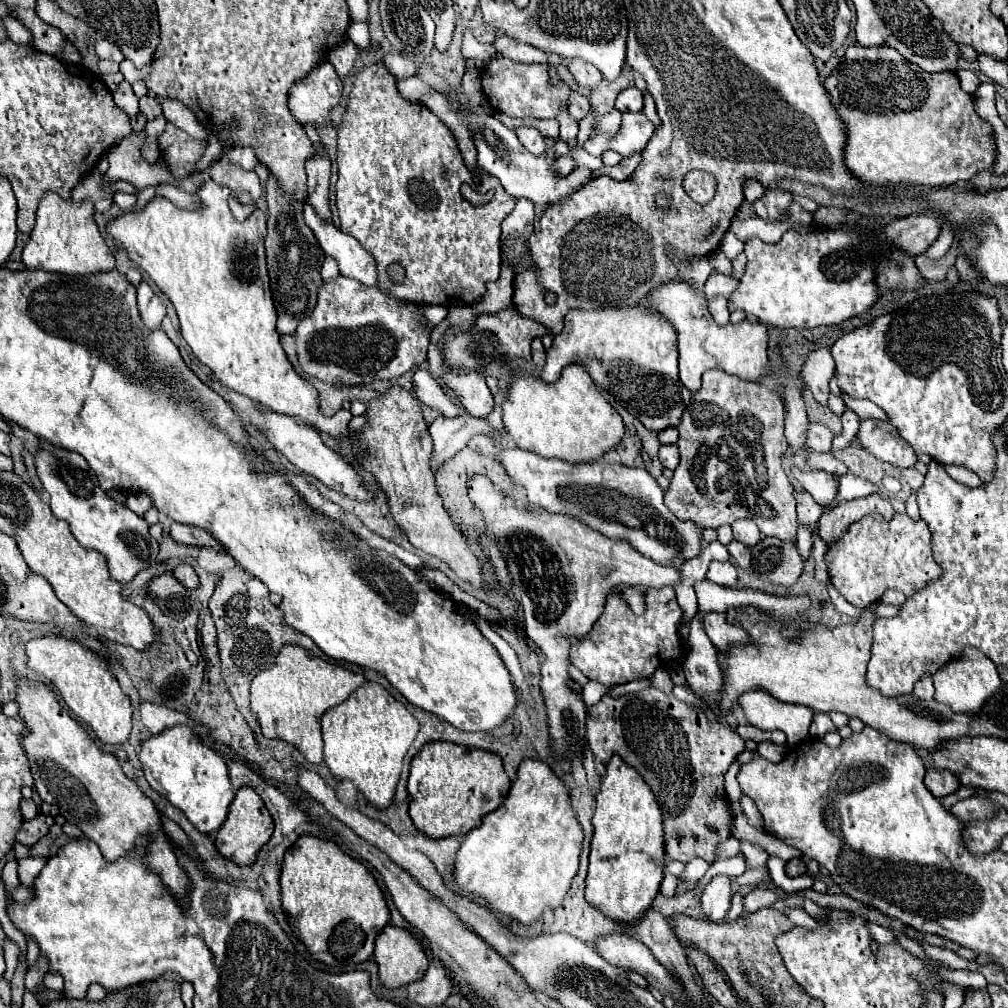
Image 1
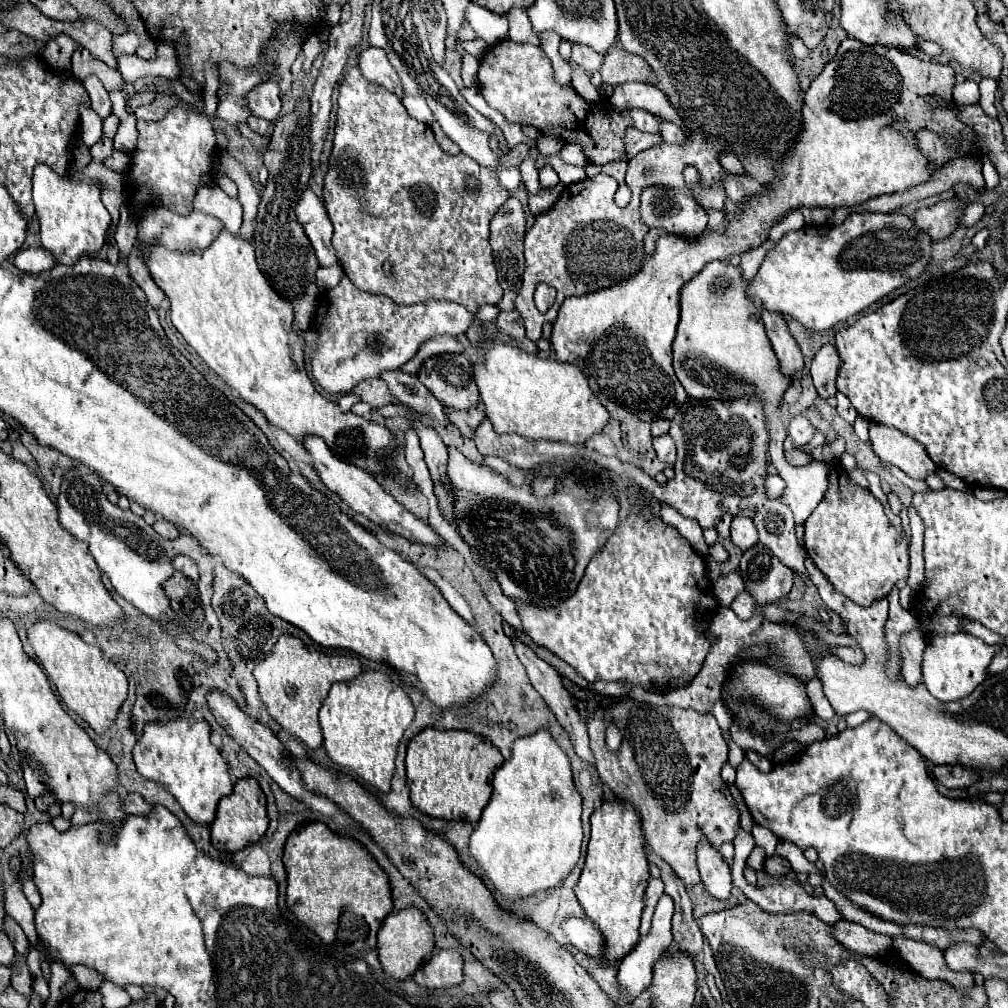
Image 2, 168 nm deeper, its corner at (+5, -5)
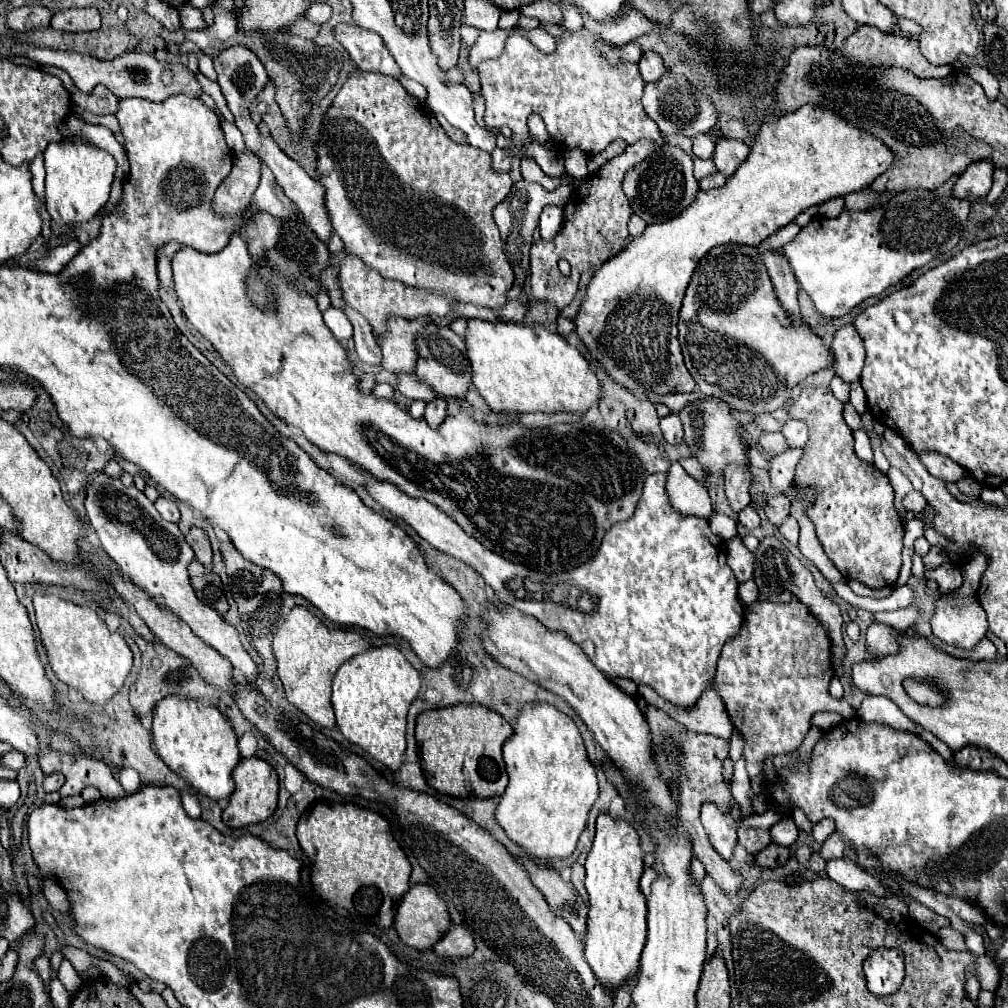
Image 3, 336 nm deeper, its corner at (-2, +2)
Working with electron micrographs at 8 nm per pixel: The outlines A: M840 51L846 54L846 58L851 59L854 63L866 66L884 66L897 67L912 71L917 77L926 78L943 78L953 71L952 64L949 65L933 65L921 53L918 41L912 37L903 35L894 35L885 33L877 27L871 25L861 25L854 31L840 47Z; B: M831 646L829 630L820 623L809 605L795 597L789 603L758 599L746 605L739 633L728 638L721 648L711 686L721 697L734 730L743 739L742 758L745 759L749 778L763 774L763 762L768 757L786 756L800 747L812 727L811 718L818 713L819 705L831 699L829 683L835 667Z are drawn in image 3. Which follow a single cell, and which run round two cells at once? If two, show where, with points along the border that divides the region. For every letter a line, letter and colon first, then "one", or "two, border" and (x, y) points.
A: one
B: one

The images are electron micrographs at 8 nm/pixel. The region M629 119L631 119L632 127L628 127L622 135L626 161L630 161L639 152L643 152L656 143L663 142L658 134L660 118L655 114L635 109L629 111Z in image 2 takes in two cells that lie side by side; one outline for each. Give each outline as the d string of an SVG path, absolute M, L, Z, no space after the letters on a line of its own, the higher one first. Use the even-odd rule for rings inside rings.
M635 109L629 111L632 127L637 131L647 134L658 134L660 118L643 110Z
M628 127L622 135L622 142L625 160L630 161L639 152L643 152L643 150L663 141L659 134L641 133L637 131L637 128Z

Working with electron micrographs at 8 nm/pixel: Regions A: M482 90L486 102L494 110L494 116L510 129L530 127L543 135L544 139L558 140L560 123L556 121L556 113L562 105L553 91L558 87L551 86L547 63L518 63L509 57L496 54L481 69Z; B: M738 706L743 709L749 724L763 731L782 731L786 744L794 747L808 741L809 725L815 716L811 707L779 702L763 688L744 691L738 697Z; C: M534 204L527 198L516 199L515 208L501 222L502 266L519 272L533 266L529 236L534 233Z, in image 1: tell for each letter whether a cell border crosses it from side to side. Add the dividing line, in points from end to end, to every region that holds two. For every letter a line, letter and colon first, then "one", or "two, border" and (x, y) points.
A: two, border (494, 110), (504, 112), (513, 117), (555, 118)
B: one
C: one

